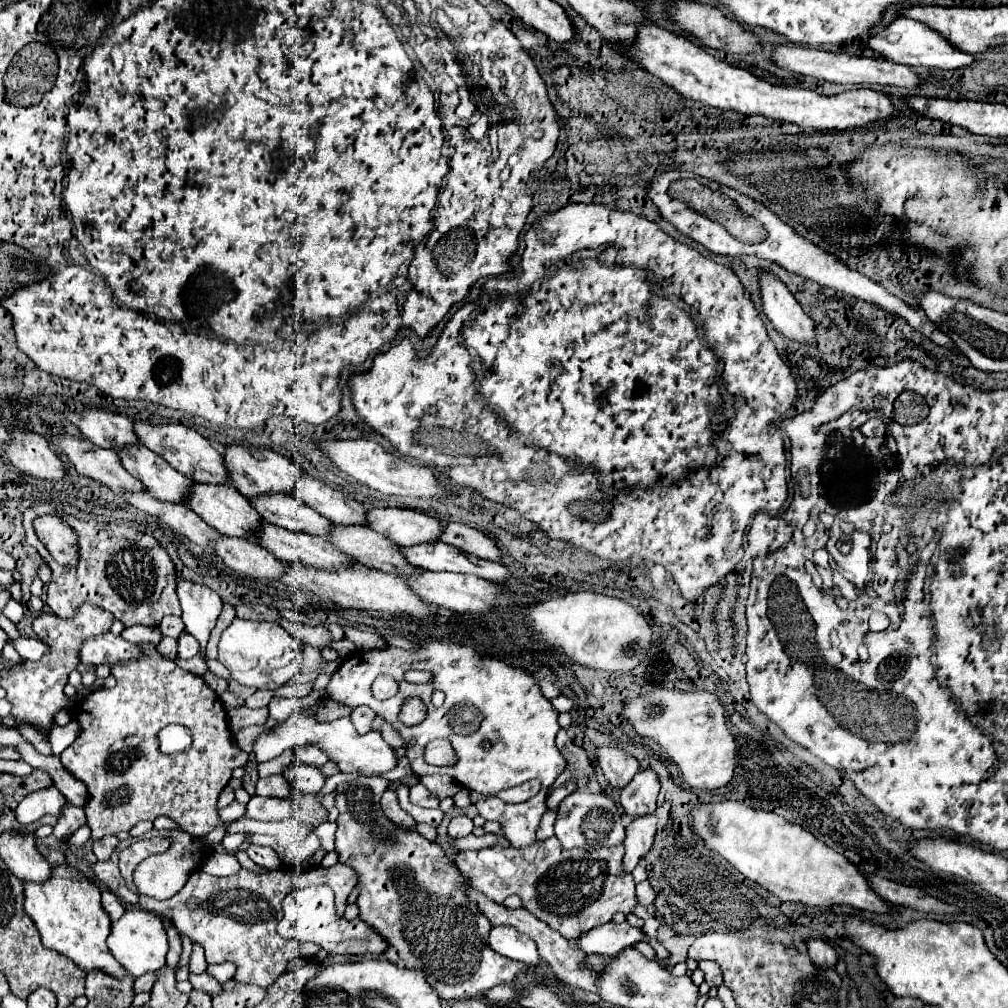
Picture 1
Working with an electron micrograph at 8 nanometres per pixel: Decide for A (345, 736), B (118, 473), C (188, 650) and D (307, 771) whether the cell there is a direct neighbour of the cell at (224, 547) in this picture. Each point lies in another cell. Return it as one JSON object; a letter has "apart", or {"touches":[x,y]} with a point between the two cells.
{"A":"apart","B":"apart","C":"apart","D":"apart"}

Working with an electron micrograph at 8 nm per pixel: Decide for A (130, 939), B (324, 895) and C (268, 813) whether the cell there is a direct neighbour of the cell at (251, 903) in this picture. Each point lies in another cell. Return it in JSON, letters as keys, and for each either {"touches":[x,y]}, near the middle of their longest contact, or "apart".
{"A":{"touches":[150,912]},"B":{"touches":[318,885]},"C":"apart"}

